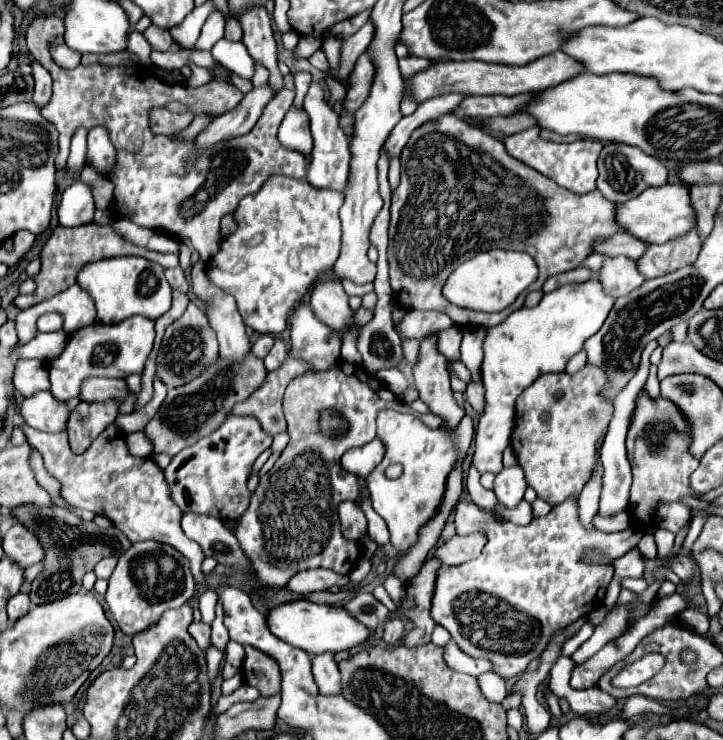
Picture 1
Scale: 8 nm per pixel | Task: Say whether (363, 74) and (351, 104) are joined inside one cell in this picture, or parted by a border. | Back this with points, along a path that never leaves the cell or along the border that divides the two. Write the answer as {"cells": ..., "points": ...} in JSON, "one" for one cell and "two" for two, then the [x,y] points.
{"cells":"one","points":[[354,104]]}

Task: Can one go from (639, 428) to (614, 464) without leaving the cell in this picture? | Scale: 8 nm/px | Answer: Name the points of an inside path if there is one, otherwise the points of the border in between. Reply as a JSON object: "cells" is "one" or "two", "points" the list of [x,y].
{"cells":"two","points":[[630,488],[632,472],[630,460],[627,458],[626,435],[630,419],[632,419],[632,413],[635,409],[636,397],[643,390]]}

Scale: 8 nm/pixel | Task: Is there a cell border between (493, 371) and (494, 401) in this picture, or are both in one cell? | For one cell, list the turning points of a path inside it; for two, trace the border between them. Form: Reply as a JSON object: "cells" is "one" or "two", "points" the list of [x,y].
{"cells":"one","points":[[497,386]]}

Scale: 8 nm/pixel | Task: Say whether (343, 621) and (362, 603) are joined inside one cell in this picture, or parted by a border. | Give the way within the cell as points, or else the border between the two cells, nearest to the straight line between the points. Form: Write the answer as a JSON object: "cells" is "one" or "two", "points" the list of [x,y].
{"cells":"two","points":[[344,606],[357,620],[359,620],[361,624],[364,624],[364,627],[371,629],[373,632]]}

